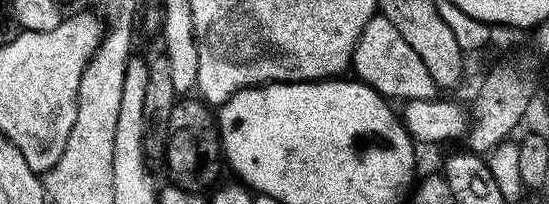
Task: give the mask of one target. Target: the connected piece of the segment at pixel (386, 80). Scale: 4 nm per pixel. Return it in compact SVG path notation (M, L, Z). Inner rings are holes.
M383 16L371 18L362 32L356 47L352 49L351 69L356 70L355 77L381 92L392 90L393 99L407 100L410 98L437 97L438 87L434 76L426 72L426 64L422 64L422 56L406 42L402 32L390 24L390 20Z

